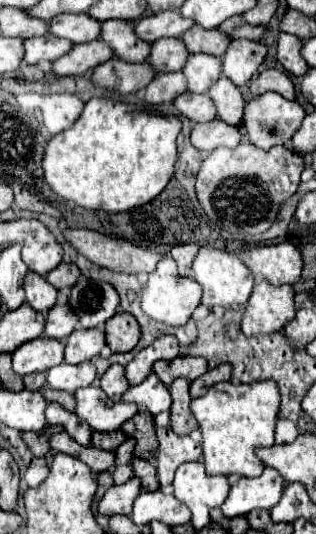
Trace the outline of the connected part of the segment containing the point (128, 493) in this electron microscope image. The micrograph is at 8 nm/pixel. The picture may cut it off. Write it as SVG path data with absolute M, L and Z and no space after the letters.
M133 476L131 480L127 480L121 486L109 488L107 494L99 502L99 514L105 514L105 516L125 514L125 516L129 516L139 492L141 492L141 480L137 476Z

